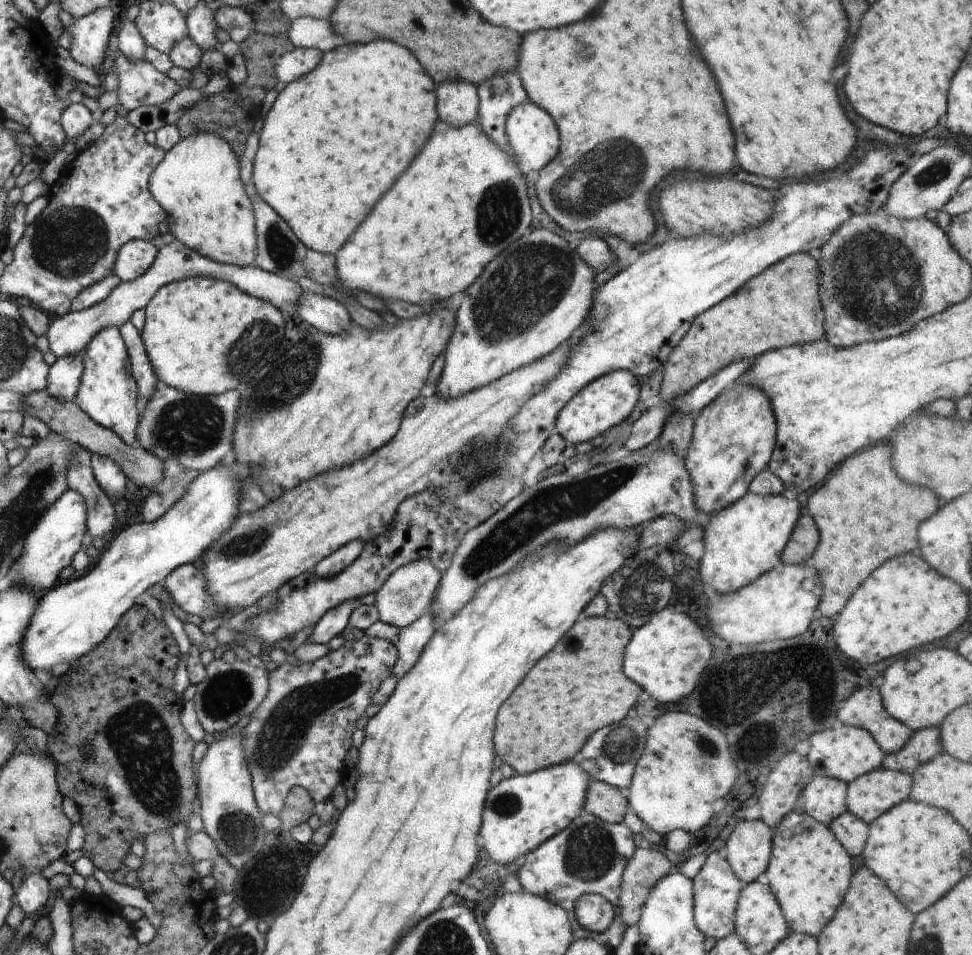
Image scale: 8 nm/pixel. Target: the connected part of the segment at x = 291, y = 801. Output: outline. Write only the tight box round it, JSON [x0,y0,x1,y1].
[279,787,315,831]

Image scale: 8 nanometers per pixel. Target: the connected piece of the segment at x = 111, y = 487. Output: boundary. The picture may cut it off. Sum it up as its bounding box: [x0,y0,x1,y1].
[91,453,129,499]

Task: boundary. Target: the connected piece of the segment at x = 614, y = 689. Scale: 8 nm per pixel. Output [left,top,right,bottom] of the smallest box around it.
[494,615,643,774]

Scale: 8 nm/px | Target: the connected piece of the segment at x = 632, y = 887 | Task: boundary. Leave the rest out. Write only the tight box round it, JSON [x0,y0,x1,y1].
[618,847,670,927]

